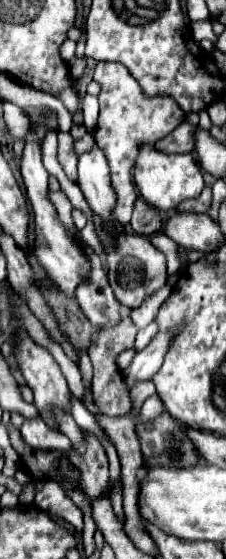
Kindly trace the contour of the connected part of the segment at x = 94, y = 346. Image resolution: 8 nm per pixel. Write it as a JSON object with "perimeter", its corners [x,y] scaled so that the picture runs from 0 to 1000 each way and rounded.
{"perimeter":[[[540,562],[522,583],[496,583],[496,587],[460,587],[460,590],[416,594],[407,612],[389,619],[389,633],[398,633],[407,651],[416,651],[416,680],[407,680],[416,716],[425,716],[434,730],[469,744],[558,744],[558,741],[584,737],[584,716],[575,716],[575,705],[558,701],[558,683],[540,680],[540,665],[513,655],[513,637],[531,630],[575,626],[593,619],[602,594],[611,594],[611,587],[593,583],[584,569],[566,562]]]}

